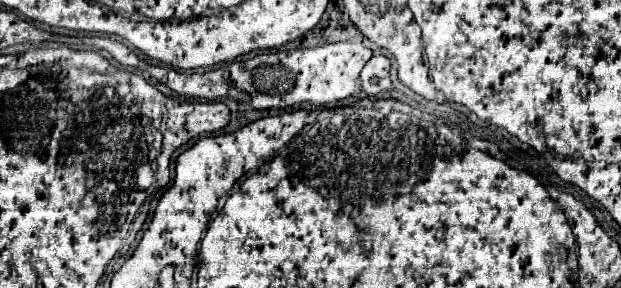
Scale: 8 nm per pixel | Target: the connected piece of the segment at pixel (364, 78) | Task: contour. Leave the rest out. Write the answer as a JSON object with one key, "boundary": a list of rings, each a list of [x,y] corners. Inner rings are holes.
{"boundary":[[[372,55],[360,73],[362,89],[368,95],[376,95],[384,89],[392,89],[388,71],[390,71],[390,59],[384,55]]]}

